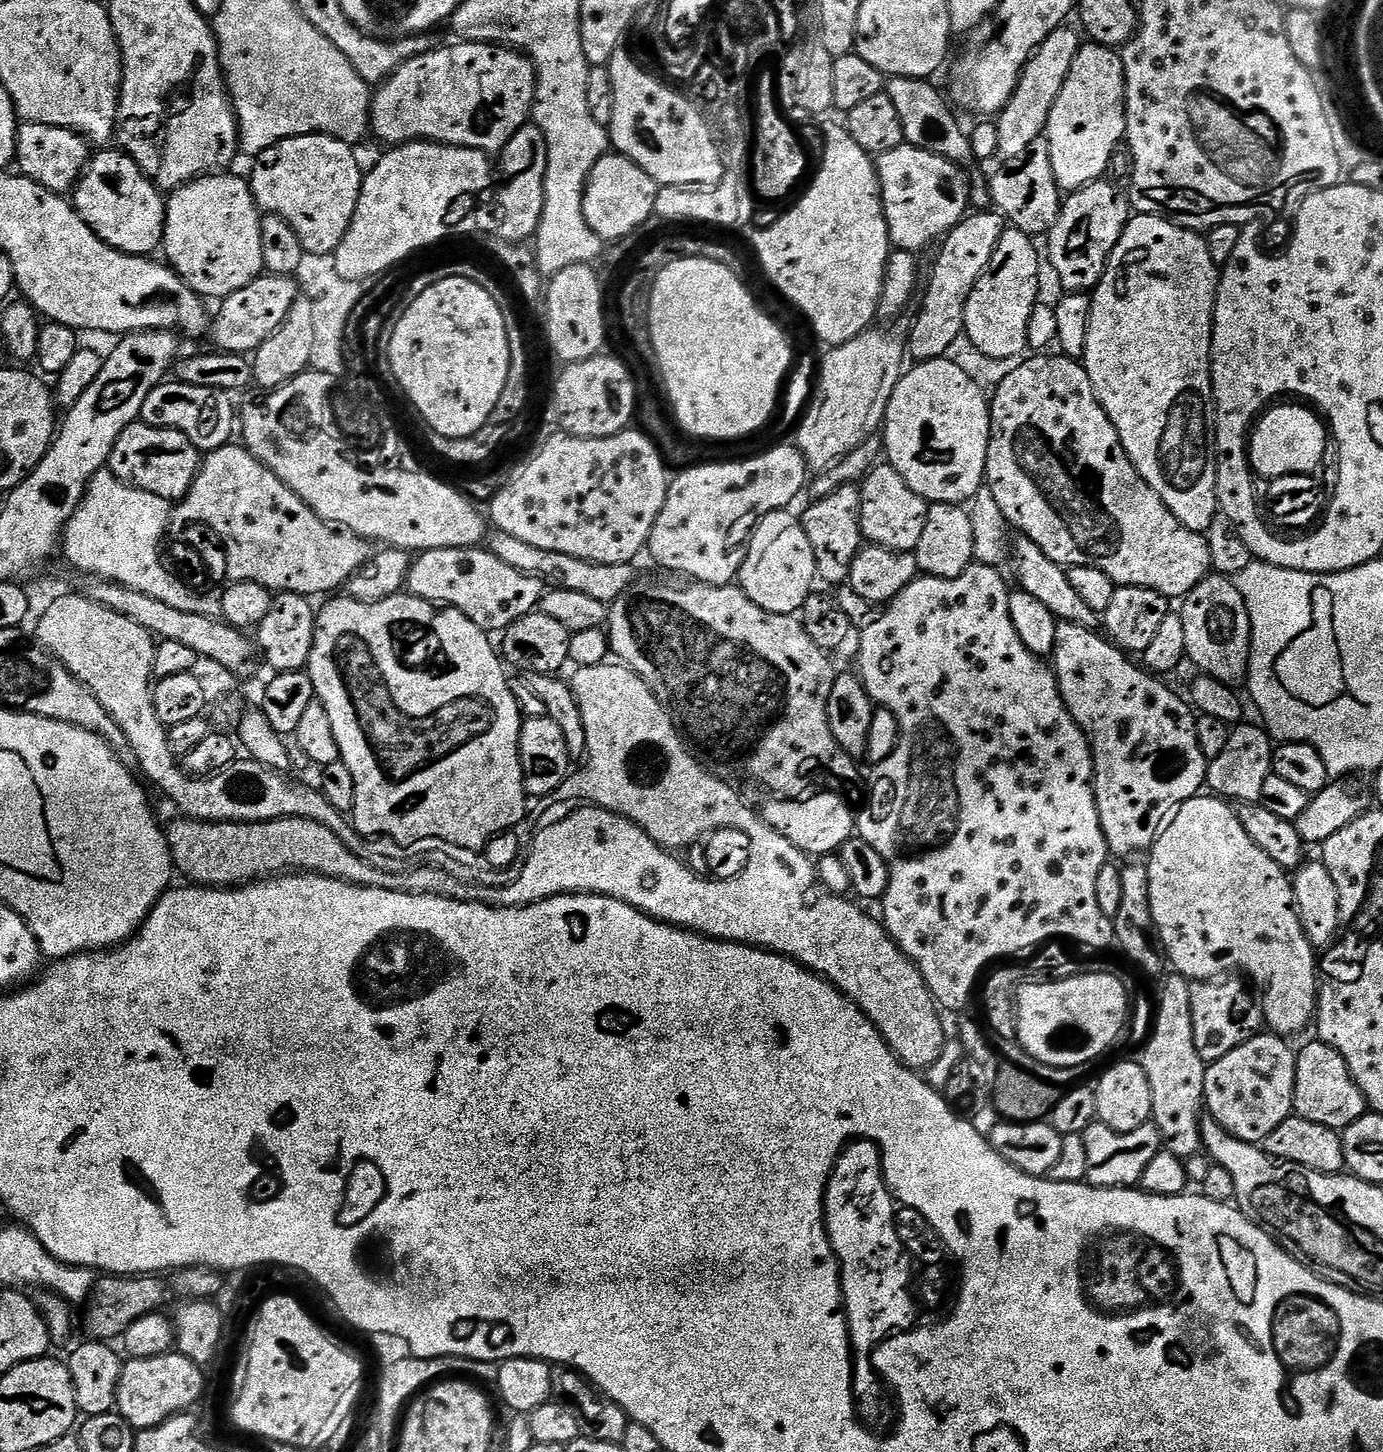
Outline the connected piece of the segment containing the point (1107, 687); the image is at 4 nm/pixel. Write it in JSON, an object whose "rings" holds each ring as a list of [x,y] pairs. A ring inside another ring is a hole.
{"rings":[[[1057,623],[1056,681],[1074,722],[1078,722],[1092,747],[1092,775],[1102,834],[1113,857],[1136,858],[1139,852],[1147,853],[1151,849],[1169,819],[1187,800],[1201,795],[1208,778],[1209,761],[1198,746],[1198,716],[1189,701],[1179,700],[1166,685],[1156,681],[1159,679],[1155,675],[1127,659],[1131,660],[1099,631],[1077,624]]]}

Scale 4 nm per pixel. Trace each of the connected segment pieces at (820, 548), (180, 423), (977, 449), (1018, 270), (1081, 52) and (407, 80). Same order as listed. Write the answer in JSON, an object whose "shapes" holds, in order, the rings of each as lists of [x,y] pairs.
{"shapes":[[[[843,484],[830,494],[815,499],[800,516],[800,524],[810,538],[810,550],[814,550],[816,574],[821,581],[835,586],[847,585],[850,566],[862,547],[860,534],[860,511],[862,498],[856,484]]],[[[165,382],[150,390],[150,394],[146,394],[146,402],[142,402],[140,420],[155,428],[169,428],[186,434],[186,438],[190,438],[190,442],[194,442],[194,446],[199,448],[201,453],[207,454],[233,439],[234,429],[238,424],[238,408],[232,405],[232,400],[233,397],[222,390],[206,390],[206,386]]],[[[952,358],[925,360],[912,367],[894,386],[884,415],[882,448],[887,463],[929,505],[967,505],[985,483],[992,425],[989,397]]],[[[1005,227],[998,238],[998,246],[994,246],[990,266],[986,266],[974,290],[970,290],[970,298],[964,307],[963,335],[966,340],[968,336],[969,342],[988,360],[1015,361],[1029,351],[1026,326],[1030,326],[1030,314],[1034,314],[1034,306],[1041,299],[1042,252],[1036,249],[1036,244],[1037,241],[1022,230]]],[[[1091,42],[1085,43],[1078,50],[1078,54],[1070,66],[1070,74],[1066,74],[1066,82],[1062,86],[1062,90],[1054,102],[1054,110],[1050,110],[1048,124],[1044,127],[1044,136],[1050,146],[1050,166],[1054,166],[1054,178],[1058,182],[1058,186],[1065,193],[1071,194],[1080,188],[1085,188],[1087,184],[1092,184],[1095,180],[1101,179],[1101,177],[1108,172],[1110,158],[1114,154],[1114,150],[1121,147],[1127,131],[1128,123],[1126,122],[1126,114],[1124,113],[1124,61],[1121,53],[1114,48],[1105,48],[1103,44],[1093,44]]],[[[452,42],[449,48],[436,48],[423,52],[421,56],[407,60],[407,62],[389,76],[383,84],[375,89],[372,97],[372,115],[370,117],[370,132],[374,137],[384,143],[384,146],[395,146],[397,144],[406,144],[409,140],[434,140],[438,144],[449,144],[450,146],[462,146],[463,148],[473,148],[482,150],[489,154],[499,154],[504,147],[518,134],[518,130],[529,123],[532,115],[532,105],[536,102],[536,67],[532,65],[531,60],[518,52],[514,48],[505,48],[498,44],[466,44],[463,42]]]]}

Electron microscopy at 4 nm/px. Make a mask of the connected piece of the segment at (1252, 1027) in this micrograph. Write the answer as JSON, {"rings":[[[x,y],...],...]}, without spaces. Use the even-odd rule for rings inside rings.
{"rings":[[[1217,978],[1192,984],[1190,990],[1190,1018],[1194,1022],[1194,1046],[1206,1062],[1226,1058],[1230,1050],[1242,1046],[1265,1027],[1264,1009],[1248,993],[1249,985],[1243,979]]]}

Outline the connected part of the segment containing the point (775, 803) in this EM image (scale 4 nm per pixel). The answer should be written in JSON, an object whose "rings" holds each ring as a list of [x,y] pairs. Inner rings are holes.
{"rings":[[[840,794],[832,796],[812,796],[807,798],[772,798],[765,808],[762,808],[762,819],[769,824],[782,838],[786,838],[798,850],[810,857],[819,858],[839,853],[840,847],[847,840],[853,839],[858,828],[858,816]]]}

